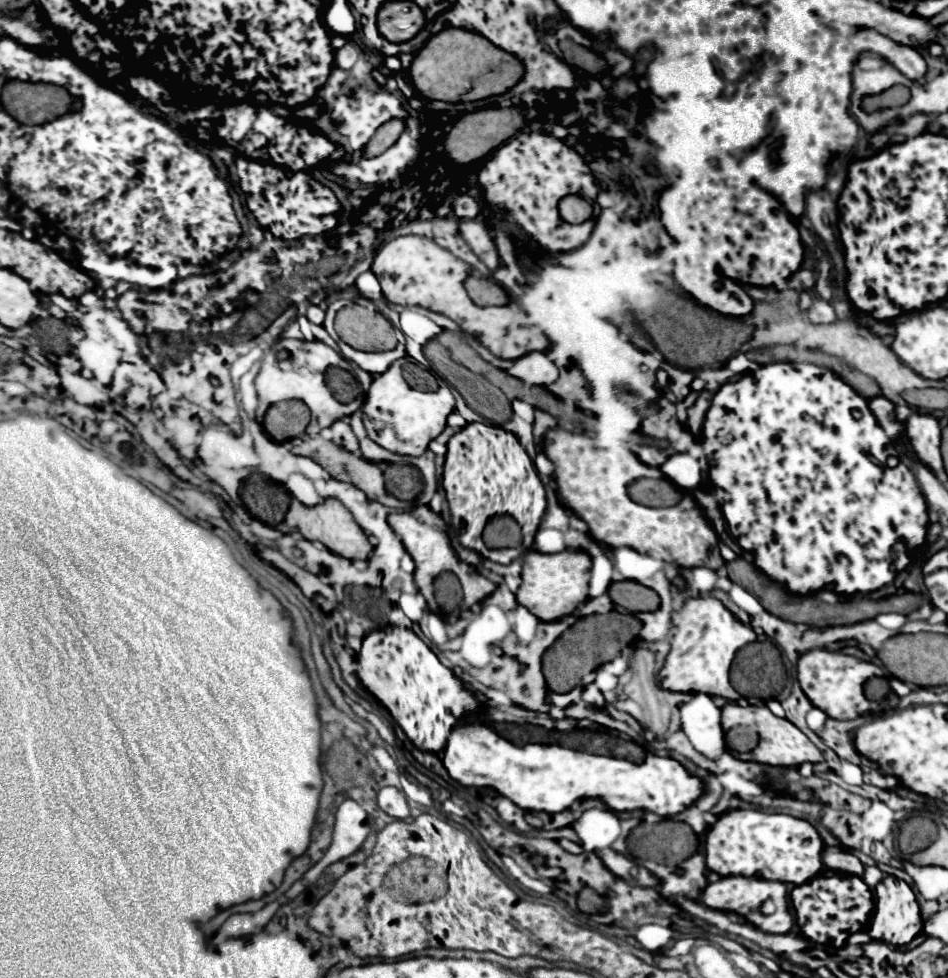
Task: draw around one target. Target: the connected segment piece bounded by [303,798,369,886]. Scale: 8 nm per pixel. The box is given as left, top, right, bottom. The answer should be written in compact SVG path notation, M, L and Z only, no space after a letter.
M347 798L335 816L335 830L333 830L333 842L325 856L311 867L303 877L303 881L309 886L315 884L329 864L343 860L357 852L361 844L365 842L369 834L367 824L367 812L351 798Z

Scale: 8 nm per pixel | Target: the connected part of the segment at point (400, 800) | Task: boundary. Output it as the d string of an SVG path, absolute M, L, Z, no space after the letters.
M393 786L381 788L379 794L377 794L377 804L379 804L379 808L383 812L387 812L393 818L399 818L399 820L409 818L407 798L405 798L405 794L399 788L393 788Z

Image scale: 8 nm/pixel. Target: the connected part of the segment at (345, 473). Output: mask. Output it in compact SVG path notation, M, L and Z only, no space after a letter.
M307 438L301 446L293 448L293 454L313 458L325 470L329 470L333 478L355 484L373 500L385 494L381 466L347 452L345 448L333 444L331 440Z

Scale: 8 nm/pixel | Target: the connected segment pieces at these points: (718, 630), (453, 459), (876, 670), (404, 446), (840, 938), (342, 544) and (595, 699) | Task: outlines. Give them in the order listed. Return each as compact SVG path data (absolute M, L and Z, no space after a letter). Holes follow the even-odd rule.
M713 596L689 598L679 610L679 626L665 666L659 672L659 682L673 692L703 692L709 696L723 696L725 700L739 700L739 692L729 682L729 668L737 650L755 640L757 634L753 628L735 618L721 600Z
M485 422L467 424L463 430L453 434L447 442L443 488L447 492L453 528L465 548L475 550L483 558L499 564L511 564L525 550L531 548L533 536L547 510L547 498L535 464L525 448L519 444L515 434ZM495 514L511 514L519 522L519 526L523 528L521 548L491 550L483 544L481 532L485 528L485 522Z
M809 650L799 658L797 664L797 680L805 690L805 696L813 702L813 706L821 708L829 718L835 720L853 720L879 710L877 702L869 702L863 692L863 684L875 676L883 676L879 666L829 650Z
M397 360L393 362L393 366L389 366L385 374L375 376L361 410L371 440L395 454L421 456L427 450L429 442L445 430L447 416L455 410L455 398L449 384L441 378L437 392L421 392L411 388L403 378L401 362Z
M831 872L829 876L811 878L809 882L797 886L791 892L791 898L797 910L797 924L803 936L817 944L833 948L841 948L851 934L865 930L875 908L873 892L863 882L863 878L845 872Z
M327 498L325 502L309 508L303 506L299 500L291 502L291 510L287 512L285 524L295 528L303 538L311 542L321 542L325 544L333 554L349 558L349 560L367 560L369 554L373 552L373 546L367 538L367 534L361 530L361 526L355 522L355 518L349 514L349 510L337 500L337 498Z
M595 684L585 686L583 692L581 692L581 696L583 696L583 700L587 702L587 706L591 706L591 708L603 708L603 706L605 706L605 698L603 698L603 694L595 688Z

